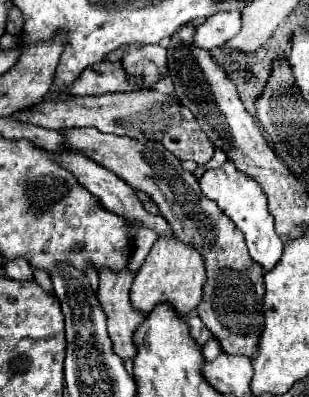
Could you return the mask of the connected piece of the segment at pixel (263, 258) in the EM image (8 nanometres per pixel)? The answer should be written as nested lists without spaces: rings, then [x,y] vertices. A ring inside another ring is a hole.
[[[232,160],[222,164],[222,168],[218,168],[218,170],[206,170],[198,182],[200,182],[202,194],[206,198],[214,200],[220,206],[220,210],[234,222],[234,226],[244,234],[252,260],[256,260],[266,272],[272,270],[280,262],[280,256],[284,252],[284,242],[274,230],[274,220],[272,220],[272,214],[268,212],[266,196],[264,196],[260,184],[256,180],[244,176],[240,170],[236,170]]]

